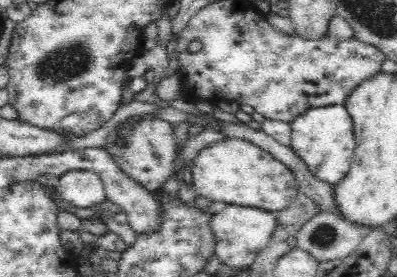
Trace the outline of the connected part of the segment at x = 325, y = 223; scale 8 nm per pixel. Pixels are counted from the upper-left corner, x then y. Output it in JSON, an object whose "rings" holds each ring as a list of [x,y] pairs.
{"rings":[[[319,211],[302,224],[296,246],[310,252],[318,261],[342,259],[355,252],[365,232],[341,215]]]}

